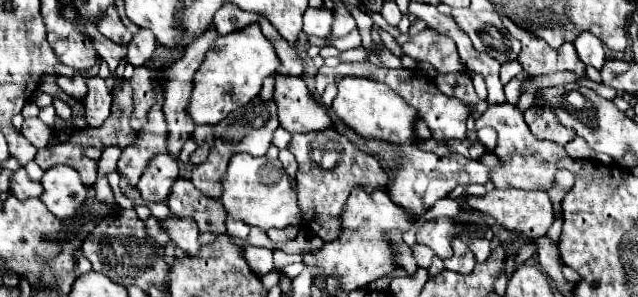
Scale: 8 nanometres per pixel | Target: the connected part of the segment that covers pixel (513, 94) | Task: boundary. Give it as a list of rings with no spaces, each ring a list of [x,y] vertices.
[[[522,70],[504,86],[504,92],[508,103],[516,107],[522,83],[529,76],[526,71]]]

